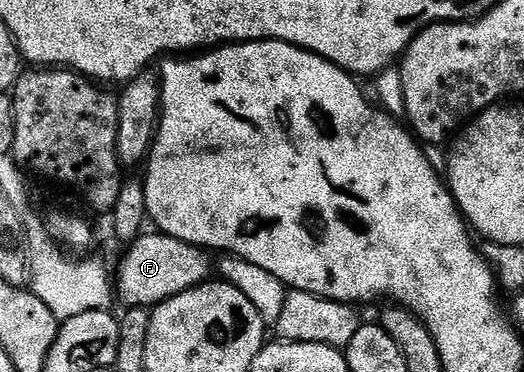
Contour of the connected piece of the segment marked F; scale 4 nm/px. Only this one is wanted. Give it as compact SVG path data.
M159 231L145 232L135 241L127 246L123 251L124 258L120 261L120 274L115 274L114 289L128 307L155 307L161 305L164 301L174 299L174 295L182 295L182 291L190 291L194 286L201 285L204 281L209 280L214 265L208 262L209 254L196 245L186 243L182 239L166 237Z

